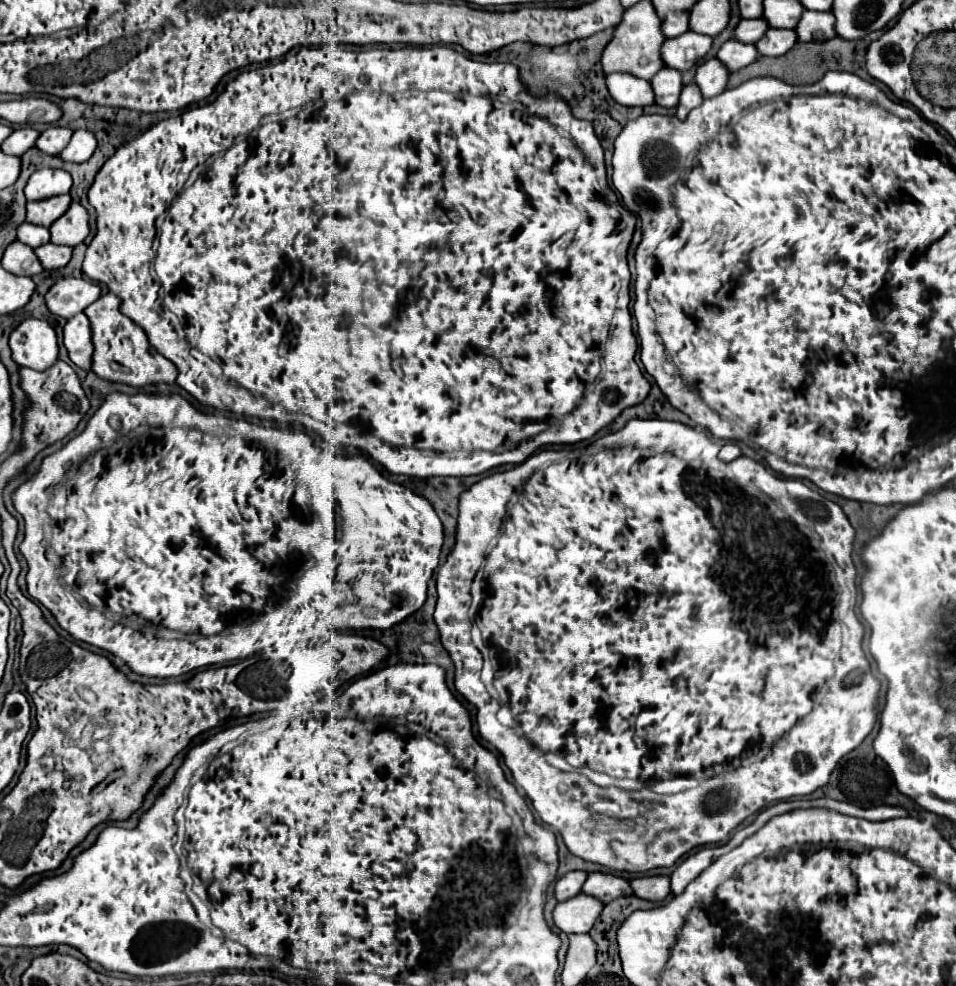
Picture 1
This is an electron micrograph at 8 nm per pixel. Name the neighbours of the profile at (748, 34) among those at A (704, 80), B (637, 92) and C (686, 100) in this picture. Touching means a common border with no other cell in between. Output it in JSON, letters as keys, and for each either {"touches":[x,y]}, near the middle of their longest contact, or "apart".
{"A":"apart","B":"apart","C":"apart"}

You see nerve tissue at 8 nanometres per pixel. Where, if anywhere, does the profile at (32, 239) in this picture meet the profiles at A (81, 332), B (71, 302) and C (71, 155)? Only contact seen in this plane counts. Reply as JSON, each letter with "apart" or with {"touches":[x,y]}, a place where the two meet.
{"A":"apart","B":"apart","C":"apart"}

